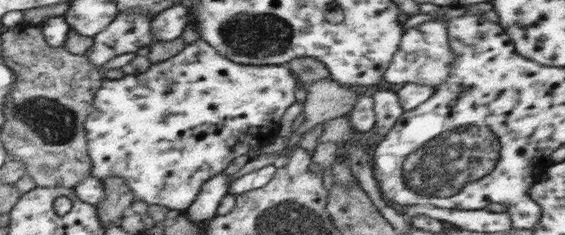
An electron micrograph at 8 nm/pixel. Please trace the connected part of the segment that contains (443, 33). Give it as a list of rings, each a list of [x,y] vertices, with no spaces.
[[[429,21],[414,28],[408,28],[404,32],[400,48],[394,54],[390,68],[387,69],[386,82],[393,85],[401,84],[402,86],[415,83],[415,85],[431,85],[435,89],[441,87],[451,77],[451,66],[455,59],[455,54],[450,46],[450,34],[447,24],[447,21]]]

